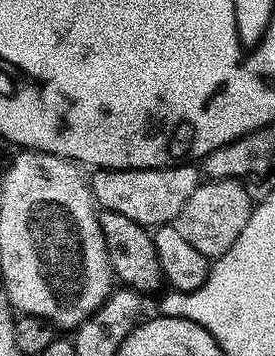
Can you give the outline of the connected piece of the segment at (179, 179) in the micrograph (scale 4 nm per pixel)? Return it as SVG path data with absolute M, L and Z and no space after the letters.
M176 164L165 170L95 170L89 178L91 197L98 209L125 216L144 228L175 224L182 209L201 185L201 174L191 164Z

